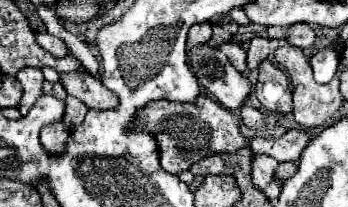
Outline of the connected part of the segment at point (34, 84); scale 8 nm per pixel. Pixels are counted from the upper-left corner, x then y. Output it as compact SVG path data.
M24 67L24 69L18 71L16 79L24 87L24 95L22 95L22 101L20 101L18 109L20 109L22 115L26 115L32 109L32 105L36 103L36 99L42 95L44 75L42 75L42 71L38 67Z

